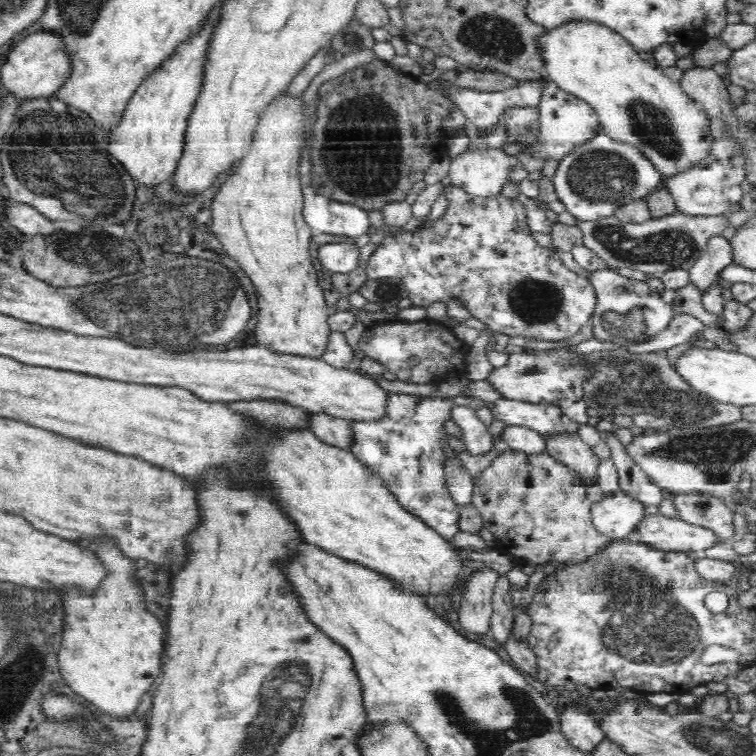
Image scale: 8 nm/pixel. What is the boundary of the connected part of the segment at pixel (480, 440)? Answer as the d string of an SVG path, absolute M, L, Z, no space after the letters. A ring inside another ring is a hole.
M458 405L454 408L453 422L462 428L462 442L470 454L492 454L496 450L496 436L492 434L490 425L482 422L478 412L470 407Z

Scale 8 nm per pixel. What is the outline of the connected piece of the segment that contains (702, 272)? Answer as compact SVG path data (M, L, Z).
M723 237L713 239L706 246L698 260L692 265L692 268L690 268L689 280L696 283L702 292L720 274L721 270L724 270L724 268L733 262L733 258L734 253L730 242Z

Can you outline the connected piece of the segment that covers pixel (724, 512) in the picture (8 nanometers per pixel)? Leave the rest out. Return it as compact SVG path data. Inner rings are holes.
M674 494L674 506L682 520L693 525L705 526L720 535L721 542L728 544L734 535L733 513L722 500L701 494Z

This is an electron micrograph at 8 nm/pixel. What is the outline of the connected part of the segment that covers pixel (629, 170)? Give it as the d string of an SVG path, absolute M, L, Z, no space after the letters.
M601 127L589 141L578 145L560 160L551 178L557 202L562 203L566 212L574 216L578 223L613 218L619 209L644 201L665 185L663 177L639 150L612 140Z

